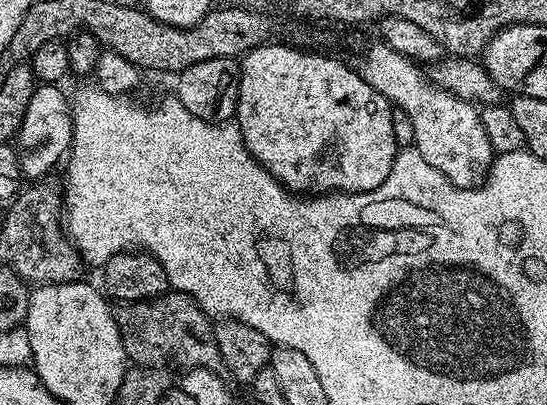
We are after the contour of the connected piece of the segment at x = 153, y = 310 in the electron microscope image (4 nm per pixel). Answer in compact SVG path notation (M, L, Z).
M166 291L161 297L152 297L148 301L124 303L115 310L115 315L124 353L133 366L168 367L173 361L184 371L209 369L220 373L224 369L213 322L196 300L184 293Z

